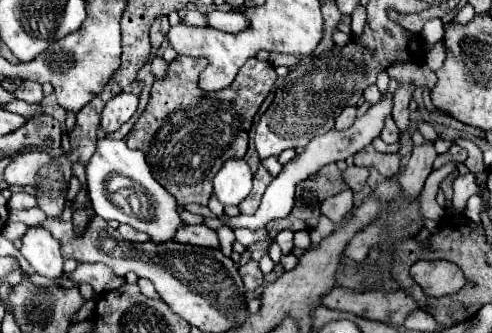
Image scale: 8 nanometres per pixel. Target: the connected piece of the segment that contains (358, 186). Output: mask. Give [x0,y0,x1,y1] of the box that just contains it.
[342,165,370,191]

